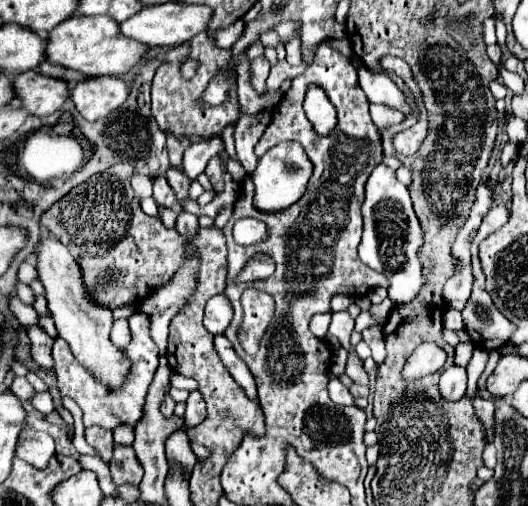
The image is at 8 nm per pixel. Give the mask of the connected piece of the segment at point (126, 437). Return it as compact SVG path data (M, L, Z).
M121 424L113 430L113 438L117 444L131 444L133 442L133 428L129 424Z

